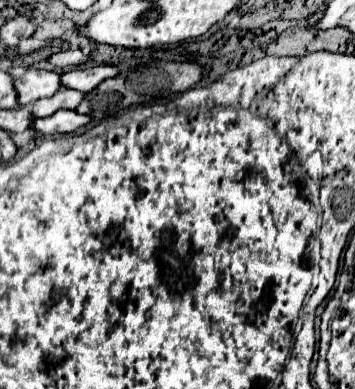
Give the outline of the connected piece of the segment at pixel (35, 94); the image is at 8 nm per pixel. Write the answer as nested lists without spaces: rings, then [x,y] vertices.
[[[29,70],[25,76],[15,80],[21,106],[33,104],[41,98],[53,96],[61,88],[61,74],[49,70]]]

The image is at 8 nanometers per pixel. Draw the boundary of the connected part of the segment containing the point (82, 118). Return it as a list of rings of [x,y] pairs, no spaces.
[[[61,110],[61,112],[55,112],[53,116],[39,118],[33,124],[43,136],[51,136],[55,132],[75,132],[77,128],[87,126],[89,122],[91,122],[91,116],[79,114],[77,110]]]

